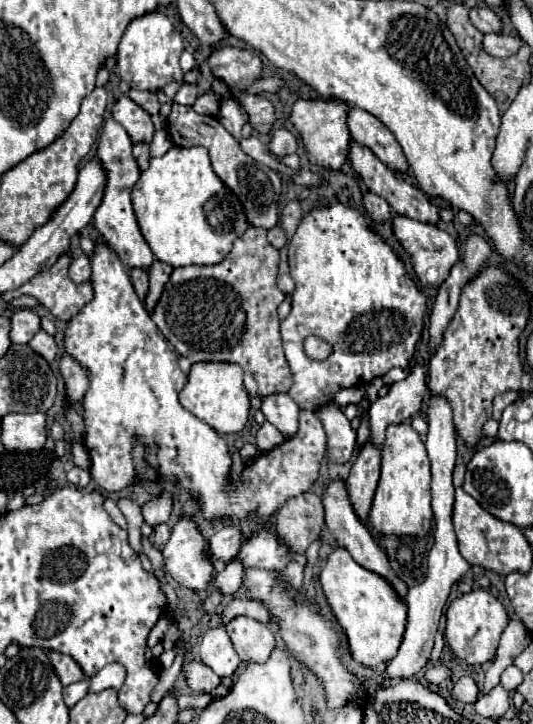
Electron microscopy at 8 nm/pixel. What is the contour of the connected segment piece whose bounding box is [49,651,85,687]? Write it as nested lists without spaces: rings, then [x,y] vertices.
[[[51,651],[49,659],[51,659],[51,665],[53,665],[53,669],[55,669],[55,673],[57,673],[57,677],[59,677],[59,681],[61,681],[63,687],[67,687],[71,683],[77,683],[79,679],[85,677],[83,671],[81,671],[81,667],[69,655]]]

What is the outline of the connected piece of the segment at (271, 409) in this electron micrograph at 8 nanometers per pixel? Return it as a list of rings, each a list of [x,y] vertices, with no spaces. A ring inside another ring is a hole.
[[[275,393],[263,399],[261,411],[265,419],[275,425],[285,439],[293,437],[299,429],[299,407],[287,393]]]

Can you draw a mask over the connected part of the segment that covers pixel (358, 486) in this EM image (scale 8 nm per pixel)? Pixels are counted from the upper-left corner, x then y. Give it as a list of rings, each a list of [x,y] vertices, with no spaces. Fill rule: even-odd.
[[[367,443],[359,451],[359,455],[351,467],[351,473],[347,477],[349,499],[355,509],[355,515],[361,521],[367,521],[367,517],[369,517],[377,481],[379,481],[379,469],[381,469],[381,451],[379,451],[379,447]]]

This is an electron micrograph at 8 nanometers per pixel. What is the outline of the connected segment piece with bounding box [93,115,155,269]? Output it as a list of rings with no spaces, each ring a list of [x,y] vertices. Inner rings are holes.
[[[109,115],[105,119],[99,147],[97,147],[97,157],[101,159],[103,167],[107,169],[107,187],[105,187],[101,205],[93,215],[93,225],[99,231],[99,235],[109,243],[109,247],[119,255],[123,265],[127,265],[131,269],[147,269],[147,267],[151,267],[151,263],[155,263],[155,255],[149,249],[147,241],[143,239],[135,213],[133,213],[133,207],[131,207],[131,189],[133,189],[135,181],[139,179],[139,167],[131,155],[131,147],[133,147],[133,143],[131,143],[129,135],[125,133],[125,129]]]

